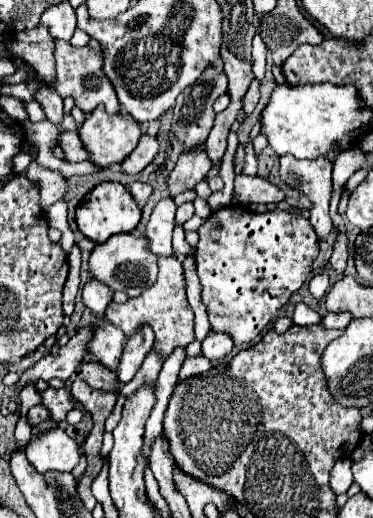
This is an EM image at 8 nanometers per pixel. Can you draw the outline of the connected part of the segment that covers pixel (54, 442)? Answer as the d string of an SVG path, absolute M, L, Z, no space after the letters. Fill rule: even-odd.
M60 427L38 431L26 447L28 461L40 471L72 471L78 465L78 443L70 439Z

